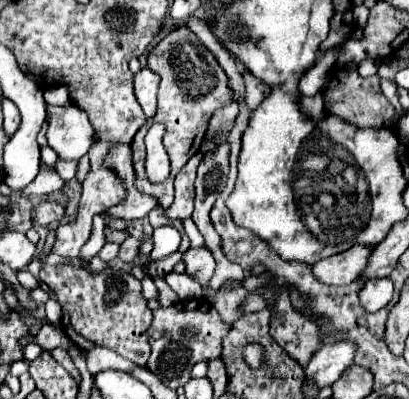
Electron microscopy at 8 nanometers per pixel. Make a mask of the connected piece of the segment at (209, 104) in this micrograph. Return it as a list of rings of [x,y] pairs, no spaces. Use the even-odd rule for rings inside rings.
[[[179,26],[173,32],[169,32],[147,56],[147,68],[161,76],[159,92],[157,92],[157,114],[149,118],[138,130],[131,142],[133,163],[135,169],[135,188],[139,188],[143,194],[149,194],[157,198],[161,208],[169,208],[173,204],[173,180],[175,174],[187,164],[187,160],[201,150],[209,118],[217,108],[231,104],[231,90],[227,88],[227,76],[213,58],[213,54],[199,42],[199,38],[187,28]],[[153,123],[165,124],[165,136],[163,144],[169,154],[171,162],[171,174],[161,184],[151,184],[145,174],[146,148],[144,144],[145,134]]]

